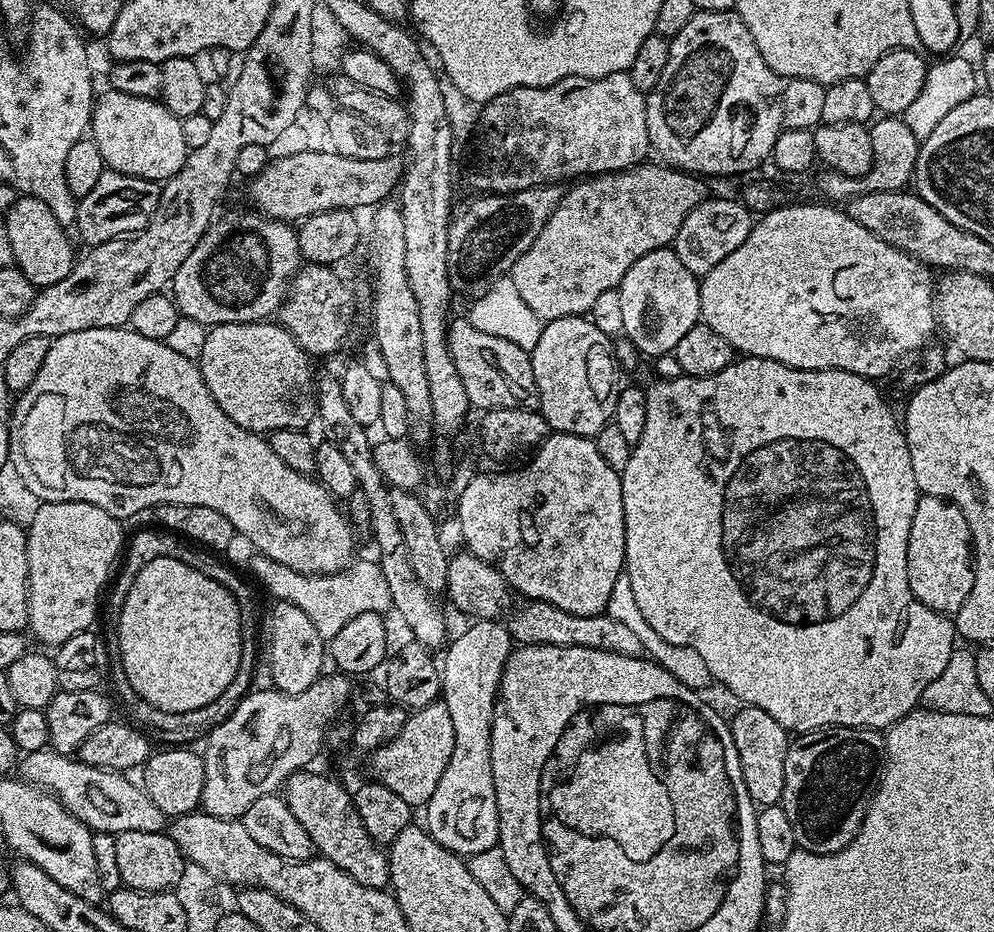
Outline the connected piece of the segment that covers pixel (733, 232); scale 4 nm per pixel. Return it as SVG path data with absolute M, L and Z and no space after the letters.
M704 199L690 214L686 214L686 222L682 222L682 227L678 230L674 241L674 250L678 258L682 258L682 266L690 270L698 278L710 274L726 254L734 254L742 242L746 242L746 234L750 234L754 223L754 216L750 209L736 200L712 200Z

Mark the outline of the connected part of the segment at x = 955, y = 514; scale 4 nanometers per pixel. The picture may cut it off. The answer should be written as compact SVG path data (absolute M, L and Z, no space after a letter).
M921 493L907 539L907 581L923 605L954 616L973 589L972 535L966 516L952 501Z

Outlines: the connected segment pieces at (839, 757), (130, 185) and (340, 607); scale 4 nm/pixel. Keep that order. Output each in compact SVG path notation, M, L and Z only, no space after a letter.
M818 728L815 732L799 733L789 743L786 754L786 786L782 786L780 804L794 825L797 849L814 854L834 854L854 842L868 813L872 795L880 785L885 759L885 733L874 728Z
M105 170L102 178L90 189L90 194L79 197L76 205L76 232L85 240L85 245L105 244L108 240L117 240L120 237L127 237L129 234L136 234L147 226L151 215L160 201L161 185L154 180L146 178L134 178L130 174Z
M257 555L255 559L256 561L252 564L252 572L260 579L261 586L270 595L276 596L272 598L277 601L285 600L298 606L298 610L302 610L302 614L306 614L306 618L310 618L310 622L314 622L314 630L318 630L318 634L325 642L332 640L334 634L338 634L338 630L342 630L342 626L346 626L346 622L350 622L350 618L358 618L358 614L370 614L371 612L384 614L392 608L390 586L386 586L386 578L382 574L379 563L359 564L359 562L353 562L343 572L331 572L325 576L311 576L310 574L302 574L298 570L290 570L290 566L282 566L266 556Z

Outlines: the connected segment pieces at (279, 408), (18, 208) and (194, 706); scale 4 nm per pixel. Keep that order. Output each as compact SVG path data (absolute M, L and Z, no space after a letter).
M279 322L211 325L198 363L214 402L222 406L226 418L234 418L234 422L238 422L238 426L246 430L261 434L291 428L304 430L309 427L308 423L316 420L316 376L312 372L313 361Z
M20 196L6 209L6 231L9 234L15 267L30 278L37 290L46 286L54 286L54 282L62 282L66 274L70 274L74 263L72 244L69 233L64 231L58 218L50 214L50 206L46 202L38 202L33 196Z
M159 556L153 560L145 559L143 563L144 565L137 570L136 577L127 585L126 602L122 602L122 614L118 618L118 642L115 647L120 649L120 664L124 667L126 678L136 691L136 695L150 702L150 706L156 706L158 710L166 710L170 714L186 714L190 710L202 710L202 706L210 706L210 702L214 702L214 698L218 698L218 694L222 694L222 690L226 690L226 686L234 682L234 674L238 674L244 641L244 621L240 619L236 599L232 597L230 590L226 590L226 586L214 582L214 578L206 578L202 570L194 570L194 566L186 566L186 562L178 558Z

